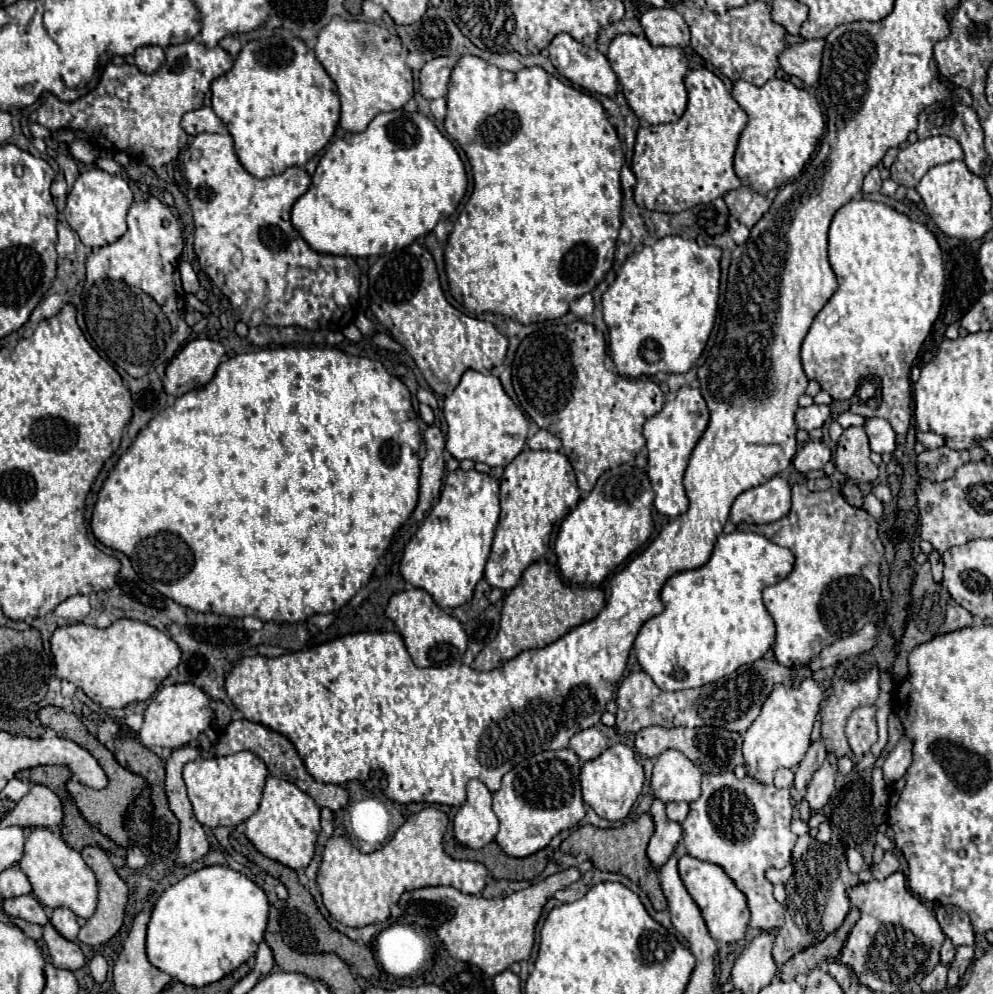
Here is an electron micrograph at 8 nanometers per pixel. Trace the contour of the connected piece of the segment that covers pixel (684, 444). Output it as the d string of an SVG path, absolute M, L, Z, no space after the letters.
M683 386L677 396L669 402L665 402L663 410L655 416L651 416L645 426L643 426L643 436L647 440L647 476L651 480L653 492L655 492L655 508L657 512L665 514L665 516L681 516L687 506L687 494L683 490L683 474L689 462L689 456L695 448L695 444L699 442L699 438L703 436L705 428L709 424L709 410L707 404L701 396L701 392L697 388L691 386Z

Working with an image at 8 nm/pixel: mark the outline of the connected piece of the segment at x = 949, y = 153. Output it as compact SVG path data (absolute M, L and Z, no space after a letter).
M931 136L903 146L895 156L889 172L897 184L915 186L929 168L953 160L963 160L963 150L959 142L949 136Z

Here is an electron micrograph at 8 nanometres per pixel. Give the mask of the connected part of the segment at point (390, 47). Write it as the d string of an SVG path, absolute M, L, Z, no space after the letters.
M335 16L317 36L315 56L337 86L341 100L341 128L363 132L381 112L401 110L413 96L413 74L407 66L407 48L397 34L373 22L349 22Z

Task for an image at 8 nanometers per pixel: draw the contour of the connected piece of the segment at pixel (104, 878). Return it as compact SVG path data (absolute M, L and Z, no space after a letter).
M87 846L87 848L81 850L81 856L83 856L85 864L87 864L87 866L95 872L95 876L97 876L99 900L97 900L97 910L95 910L95 914L93 914L93 916L87 920L87 924L79 930L79 936L77 936L77 938L79 938L81 944L97 946L97 944L105 944L107 940L111 940L111 938L119 932L119 928L121 928L121 924L123 924L125 902L127 902L129 890L127 890L127 884L117 876L117 872L115 872L111 860L107 858L107 854L105 854L101 848L97 848L97 846Z

